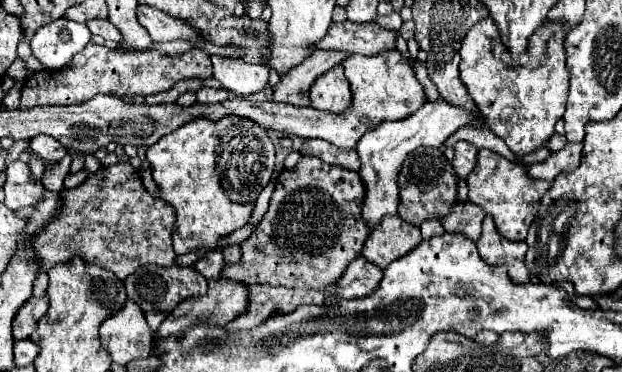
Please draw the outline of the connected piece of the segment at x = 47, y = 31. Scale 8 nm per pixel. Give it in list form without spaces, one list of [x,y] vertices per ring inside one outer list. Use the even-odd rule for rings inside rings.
[[[65,17],[43,25],[31,39],[31,51],[45,69],[61,69],[91,39],[87,25]]]

